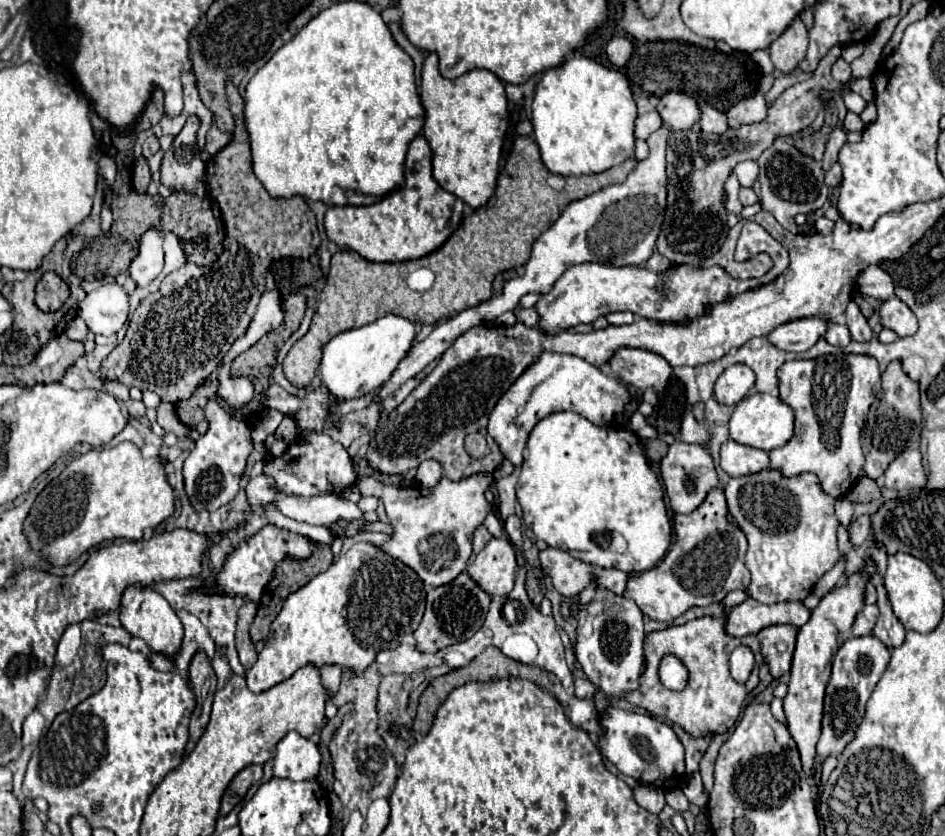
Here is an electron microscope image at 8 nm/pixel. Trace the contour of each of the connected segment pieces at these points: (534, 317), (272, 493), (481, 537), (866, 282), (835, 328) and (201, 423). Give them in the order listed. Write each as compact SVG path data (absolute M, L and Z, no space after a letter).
M516 306L516 308L514 308L514 316L516 316L516 320L518 320L520 324L524 324L524 326L528 326L528 328L538 326L538 314L536 314L536 310L532 310L532 308L520 308L520 306Z
M256 476L248 482L246 486L246 494L250 504L266 504L272 502L276 498L276 482L272 480L272 476Z
M482 524L482 526L478 526L476 530L474 530L474 538L472 538L472 546L474 546L474 554L478 554L486 544L488 544L488 540L492 538L492 534L486 530L486 526Z
M870 265L858 276L856 289L862 296L888 300L894 296L894 280L878 265Z
M830 322L828 324L828 330L826 330L826 336L824 336L830 344L834 346L846 346L850 344L850 332L848 332L848 326L846 324L836 324L836 322Z
M212 378L212 382L198 386L196 392L188 400L178 402L176 404L176 414L182 420L182 424L186 424L188 428L204 434L208 430L208 422L204 418L204 406L206 406L208 400L216 398L216 390L218 390L218 380Z

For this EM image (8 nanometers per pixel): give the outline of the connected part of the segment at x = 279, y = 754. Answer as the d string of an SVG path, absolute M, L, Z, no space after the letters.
M288 732L276 746L272 772L278 778L312 780L318 774L318 766L320 766L318 746L308 738L300 736L298 732Z

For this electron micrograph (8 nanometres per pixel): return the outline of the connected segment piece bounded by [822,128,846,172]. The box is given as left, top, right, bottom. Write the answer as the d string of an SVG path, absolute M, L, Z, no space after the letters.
M836 128L826 144L826 152L824 152L824 162L822 162L822 170L828 172L830 166L836 162L840 148L846 144L846 132L842 128Z

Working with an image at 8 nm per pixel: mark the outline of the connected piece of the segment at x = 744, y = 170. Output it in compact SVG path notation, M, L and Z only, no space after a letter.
M740 162L740 164L736 164L734 172L742 186L752 186L758 176L758 164L756 162Z

